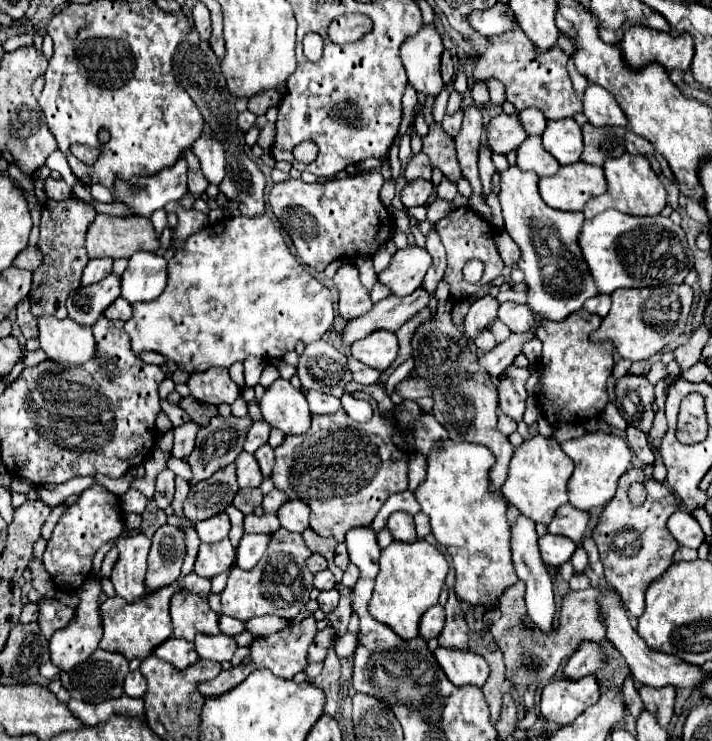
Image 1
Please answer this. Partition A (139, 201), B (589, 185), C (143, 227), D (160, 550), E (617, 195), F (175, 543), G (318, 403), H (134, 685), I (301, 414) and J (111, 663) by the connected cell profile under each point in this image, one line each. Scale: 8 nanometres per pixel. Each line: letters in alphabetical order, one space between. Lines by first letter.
A
B
C
D F
E
G
H
I
J

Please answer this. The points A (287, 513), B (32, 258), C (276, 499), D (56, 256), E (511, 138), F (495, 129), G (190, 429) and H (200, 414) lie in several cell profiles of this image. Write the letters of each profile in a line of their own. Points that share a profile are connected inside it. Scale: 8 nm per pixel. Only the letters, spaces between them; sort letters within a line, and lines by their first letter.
A
B
C
D
E F
G
H

